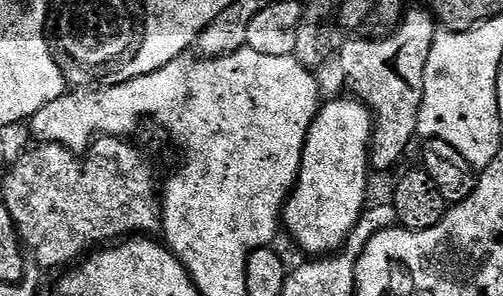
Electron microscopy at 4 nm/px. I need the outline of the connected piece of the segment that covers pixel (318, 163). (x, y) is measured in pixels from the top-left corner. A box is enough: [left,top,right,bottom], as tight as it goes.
[282,95,373,255]

